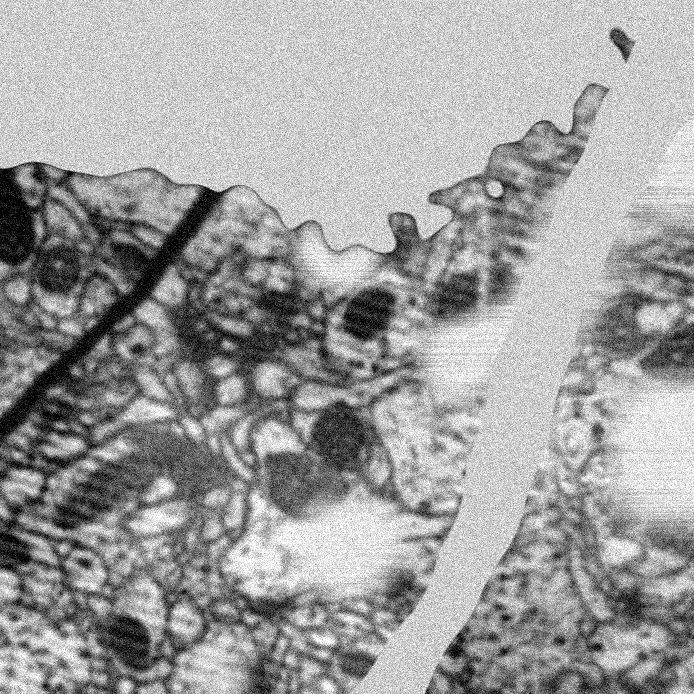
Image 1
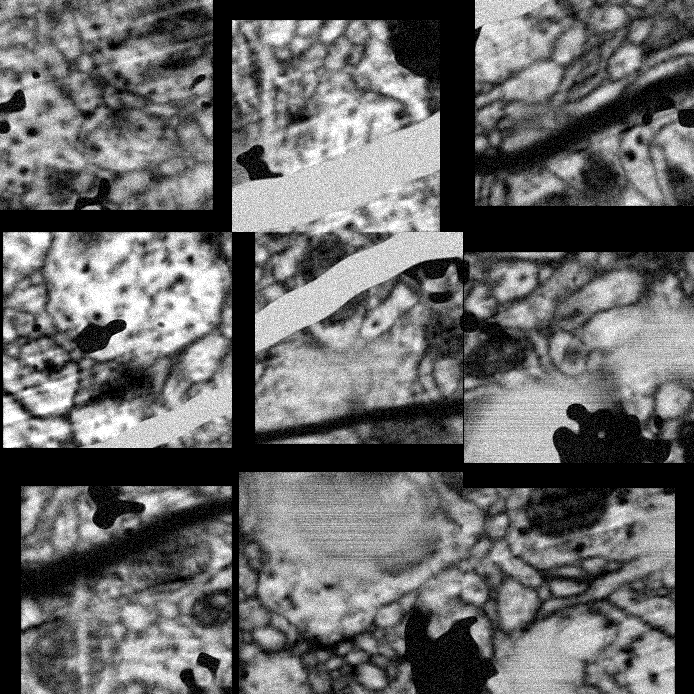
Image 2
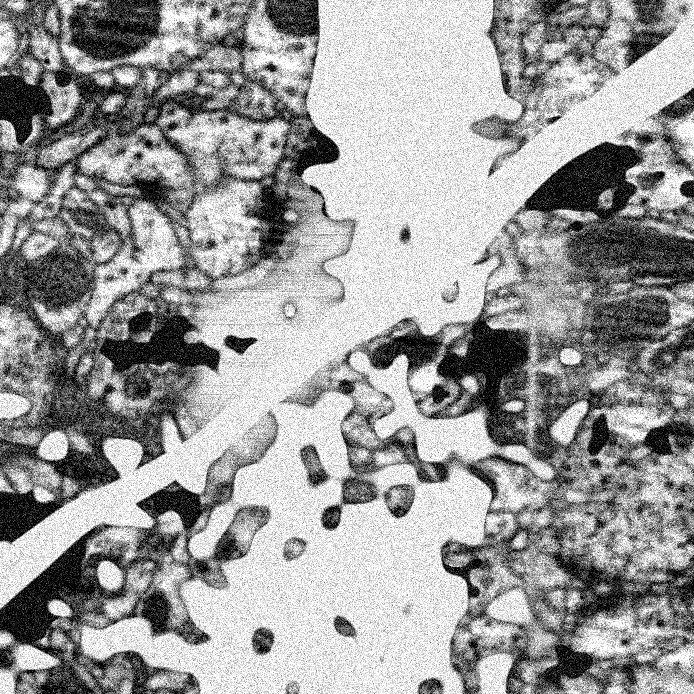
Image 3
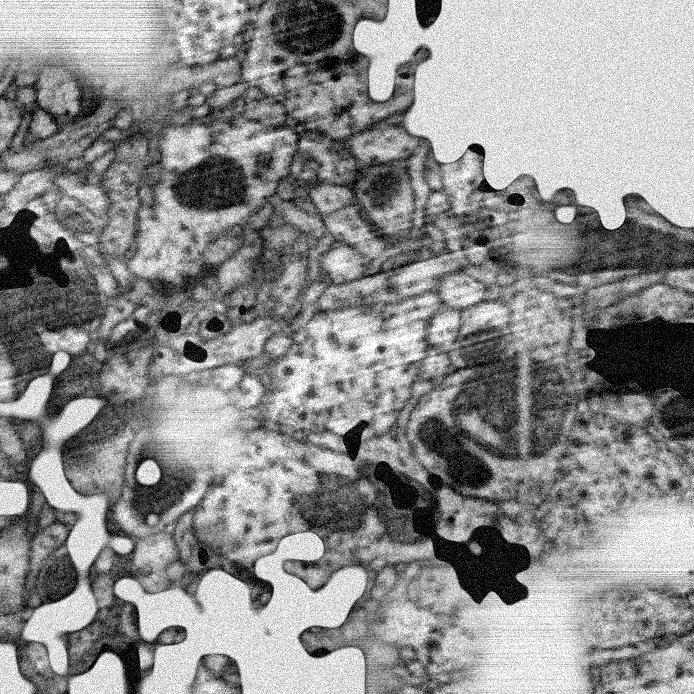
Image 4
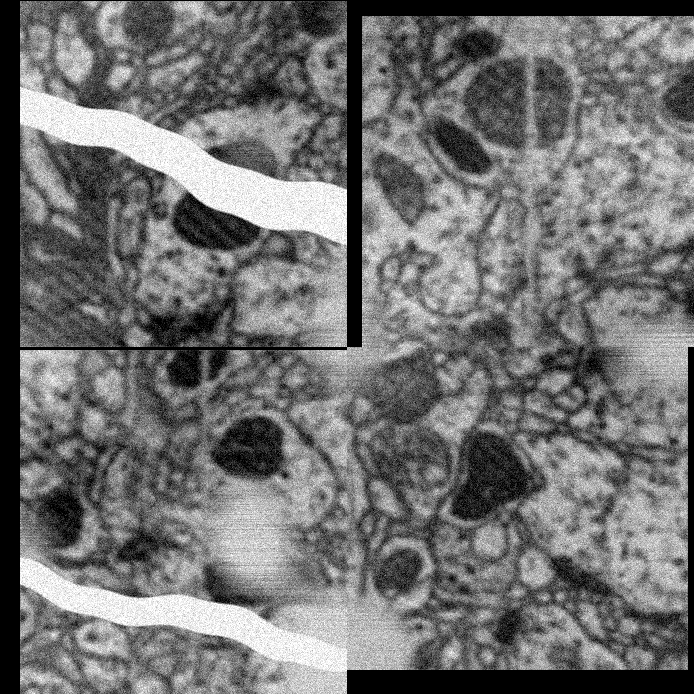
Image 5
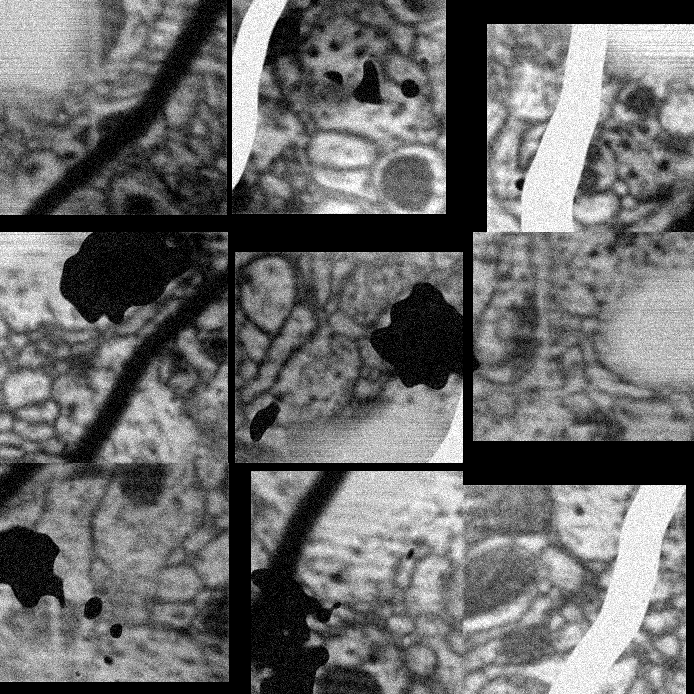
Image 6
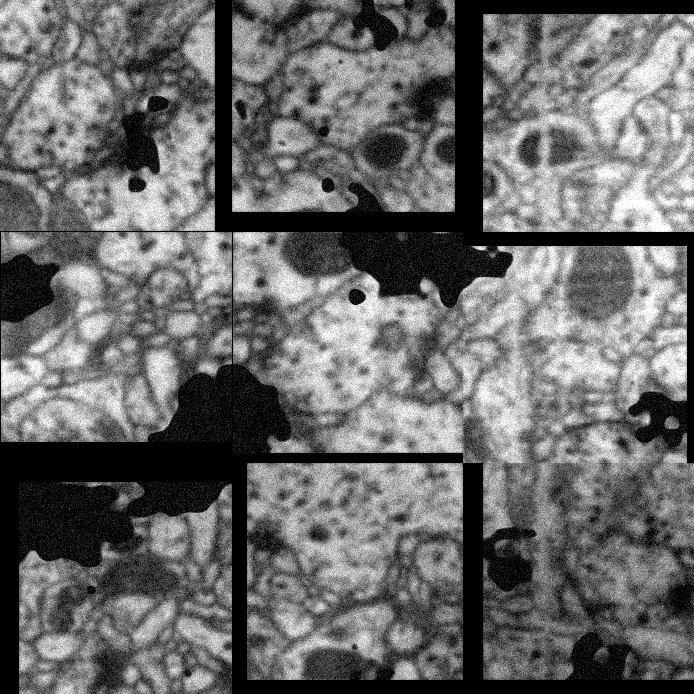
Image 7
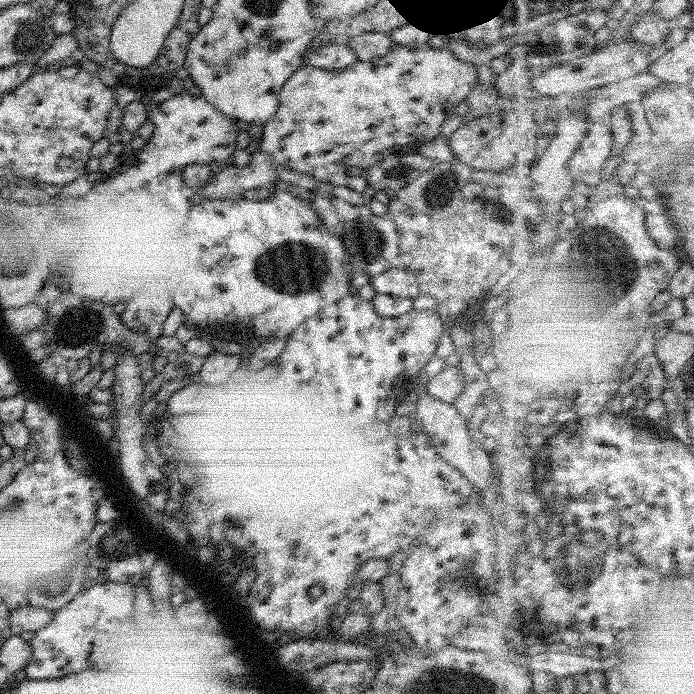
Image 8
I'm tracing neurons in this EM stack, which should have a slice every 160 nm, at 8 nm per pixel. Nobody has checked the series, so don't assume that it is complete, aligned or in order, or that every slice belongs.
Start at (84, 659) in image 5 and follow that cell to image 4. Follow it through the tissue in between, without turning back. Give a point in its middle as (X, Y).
(444, 325)

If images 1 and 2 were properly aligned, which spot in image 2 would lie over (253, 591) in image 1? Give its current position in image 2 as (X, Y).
(304, 630)

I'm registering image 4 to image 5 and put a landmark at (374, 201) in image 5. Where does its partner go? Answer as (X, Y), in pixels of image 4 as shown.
(368, 508)

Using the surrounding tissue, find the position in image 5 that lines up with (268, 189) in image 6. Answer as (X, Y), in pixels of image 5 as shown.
(277, 170)

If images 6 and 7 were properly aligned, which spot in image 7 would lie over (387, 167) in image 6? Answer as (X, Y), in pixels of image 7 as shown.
(359, 145)

